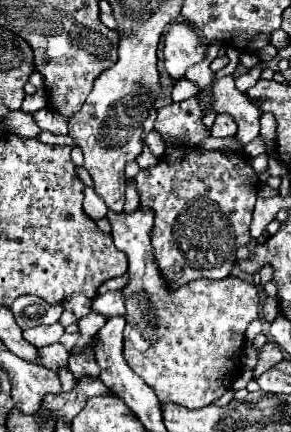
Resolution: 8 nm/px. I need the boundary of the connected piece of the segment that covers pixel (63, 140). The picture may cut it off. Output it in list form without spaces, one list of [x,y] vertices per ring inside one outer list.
[[[41,132],[39,136],[37,136],[41,142],[49,142],[49,144],[57,144],[57,145],[68,145],[73,147],[76,145],[74,140],[69,135],[57,135],[51,134],[51,132]]]

